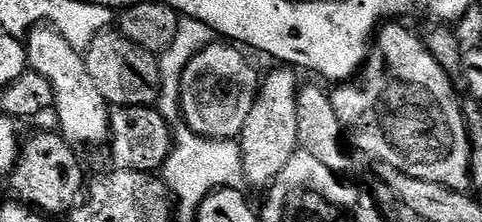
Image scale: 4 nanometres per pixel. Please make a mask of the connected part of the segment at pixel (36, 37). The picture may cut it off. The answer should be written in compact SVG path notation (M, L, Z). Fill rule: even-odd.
M39 25L25 36L26 62L29 70L48 77L48 83L54 90L53 114L58 114L58 127L63 139L75 148L98 147L110 137L110 104L100 97L92 76L88 74L88 65L83 52L72 49L64 37L49 25Z

